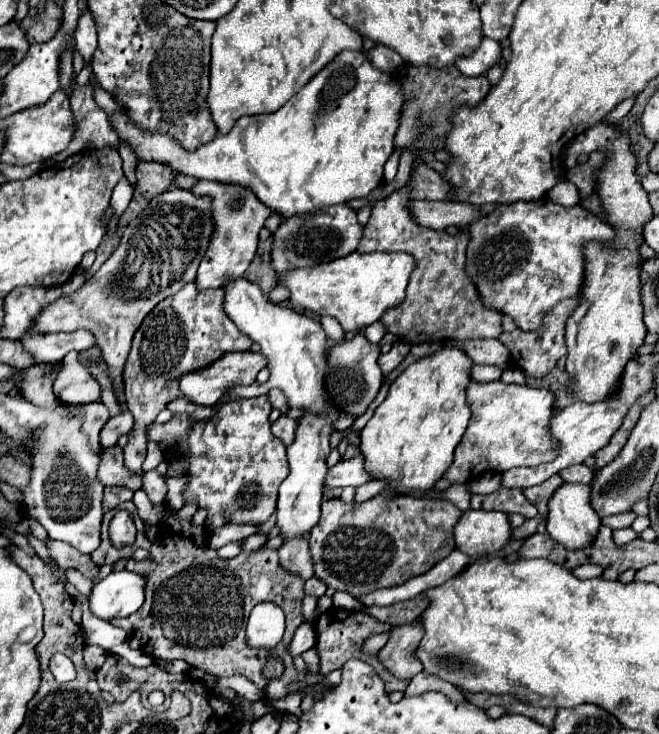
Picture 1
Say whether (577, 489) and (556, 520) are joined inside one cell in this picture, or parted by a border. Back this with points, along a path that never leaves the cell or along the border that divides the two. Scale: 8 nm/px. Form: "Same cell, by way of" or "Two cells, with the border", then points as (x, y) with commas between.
Same cell, by way of (556, 500)

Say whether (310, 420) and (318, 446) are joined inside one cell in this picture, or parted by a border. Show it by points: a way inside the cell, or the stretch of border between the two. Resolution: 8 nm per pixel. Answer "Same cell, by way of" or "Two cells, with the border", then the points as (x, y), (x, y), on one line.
Same cell, by way of (315, 429)

